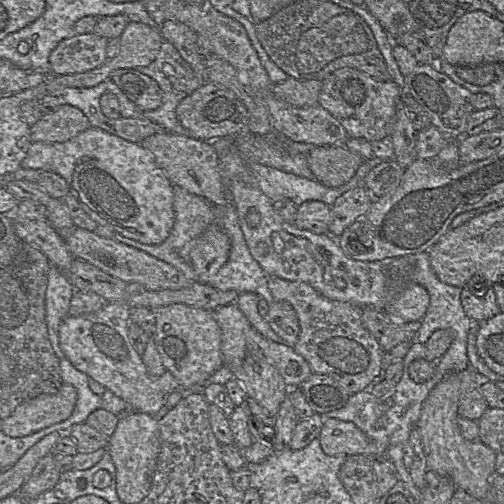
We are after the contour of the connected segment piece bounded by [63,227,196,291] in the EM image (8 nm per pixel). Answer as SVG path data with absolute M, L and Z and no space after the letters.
M75 227L72 234L63 240L74 258L92 264L108 275L126 283L139 283L148 291L179 290L188 287L192 282L196 282L186 278L186 276L174 266L144 251L112 239L100 237L96 232Z

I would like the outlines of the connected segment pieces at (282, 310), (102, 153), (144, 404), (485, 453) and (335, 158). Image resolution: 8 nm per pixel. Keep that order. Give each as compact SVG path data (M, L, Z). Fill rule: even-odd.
M275 301L269 306L267 315L272 330L282 339L287 345L293 347L300 333L299 319L294 308L284 301Z
M90 127L66 142L33 142L21 168L52 171L65 179L86 214L105 226L137 242L158 245L166 241L173 227L173 183L157 164L153 153L140 144L129 142L102 129Z
M106 302L95 313L68 315L59 328L60 348L72 365L121 398L132 411L155 416L171 393L181 390L176 378L165 371L159 377L148 374L141 356L128 337L130 305L127 302Z
M472 368L454 373L442 380L424 401L417 423L427 460L428 471L448 477L456 489L463 490L476 499L484 500L490 491L490 477L496 475L497 453L480 441L463 437L458 426L458 404L462 393L480 389L484 376Z
M344 145L316 146L306 156L314 179L332 188L348 183L365 161Z

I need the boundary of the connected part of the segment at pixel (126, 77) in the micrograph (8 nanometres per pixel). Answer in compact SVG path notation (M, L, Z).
M124 68L114 71L110 78L138 109L151 111L161 106L163 92L151 77L134 68Z

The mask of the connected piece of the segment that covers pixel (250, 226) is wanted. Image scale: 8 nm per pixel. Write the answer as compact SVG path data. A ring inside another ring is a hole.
M243 181L227 183L228 200L234 205L241 230L252 257L269 275L289 281L300 281L309 284L322 296L341 302L348 302L362 308L380 308L391 317L406 323L419 323L430 304L427 290L417 283L411 283L397 298L389 298L386 288L385 267L380 262L362 262L347 257L338 242L330 234L314 234L298 229L294 223L284 221L274 210L273 202L256 186Z

